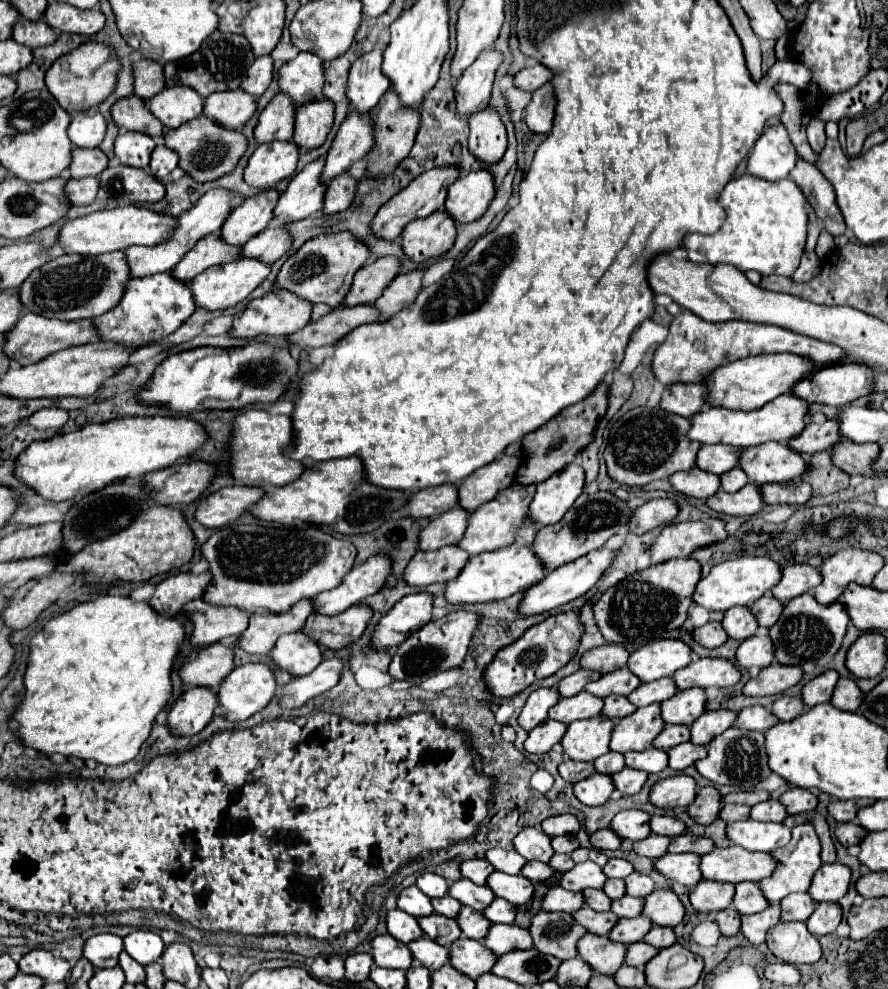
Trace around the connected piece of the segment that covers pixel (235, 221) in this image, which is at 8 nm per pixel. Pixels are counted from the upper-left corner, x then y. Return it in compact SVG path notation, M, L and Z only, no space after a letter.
M265 190L255 198L243 200L223 222L219 230L221 240L231 246L243 246L249 238L263 232L271 222L277 200L279 192L275 190Z

